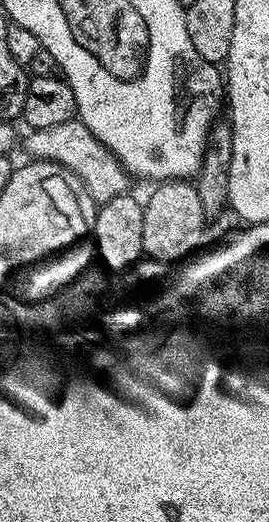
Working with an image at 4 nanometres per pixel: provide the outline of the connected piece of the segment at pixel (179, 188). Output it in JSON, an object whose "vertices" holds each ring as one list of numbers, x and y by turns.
{"vertices":[[164,180,156,183,151,197,143,204,143,222,141,225,141,246,148,260,158,260,168,266,183,262,204,247,209,218,205,206,201,206,201,197,197,195,191,180]]}

